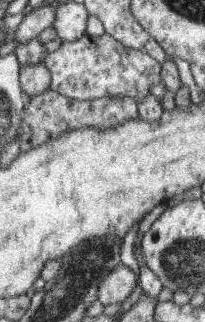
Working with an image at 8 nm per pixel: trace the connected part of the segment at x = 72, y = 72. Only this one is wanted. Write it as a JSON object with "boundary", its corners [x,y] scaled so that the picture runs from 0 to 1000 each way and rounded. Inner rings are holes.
{"boundary":[[[420,102],[371,127],[307,127],[273,158],[215,171],[210,199],[244,217],[249,280],[410,317],[546,298],[654,304],[678,323],[732,295],[732,270],[785,252],[790,196],[712,161],[615,146],[527,102],[459,121]]]}

